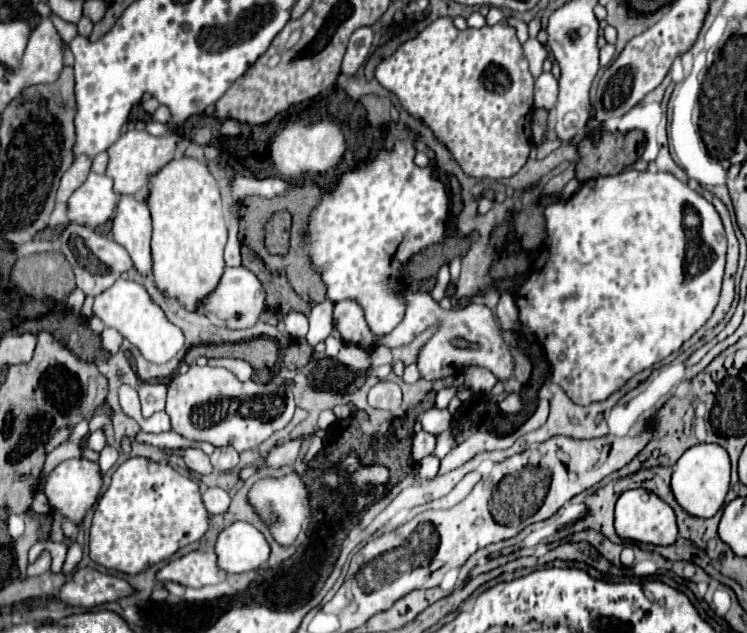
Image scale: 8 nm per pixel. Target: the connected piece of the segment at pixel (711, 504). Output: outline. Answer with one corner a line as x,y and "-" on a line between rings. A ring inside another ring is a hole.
696,444
674,464
672,492
676,502
694,518
712,518
724,504
730,486
730,458
718,444

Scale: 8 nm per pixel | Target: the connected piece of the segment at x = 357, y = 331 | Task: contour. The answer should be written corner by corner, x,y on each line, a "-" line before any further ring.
344,300
334,304
334,326
342,334
342,338
350,344
358,344
362,348
374,348
376,340
372,332
368,330
368,324
364,320
364,312
358,302

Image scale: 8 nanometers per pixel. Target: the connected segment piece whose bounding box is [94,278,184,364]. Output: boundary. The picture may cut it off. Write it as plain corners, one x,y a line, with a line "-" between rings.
116,280
114,286
104,290
94,298
94,314
110,328
116,328
130,344
134,344
140,354
154,364
164,364
172,360
184,346
184,334
182,330
172,324
164,310
150,298
144,286
140,286
134,280

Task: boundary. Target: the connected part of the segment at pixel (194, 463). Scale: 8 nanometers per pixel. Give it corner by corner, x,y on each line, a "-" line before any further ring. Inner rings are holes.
198,448
172,450
172,452
180,454
180,456
184,458
186,466
188,466
192,472
196,472
196,474
212,474
212,472
214,472
214,468
212,468
212,464
210,464
210,458
208,458
202,450
198,450

